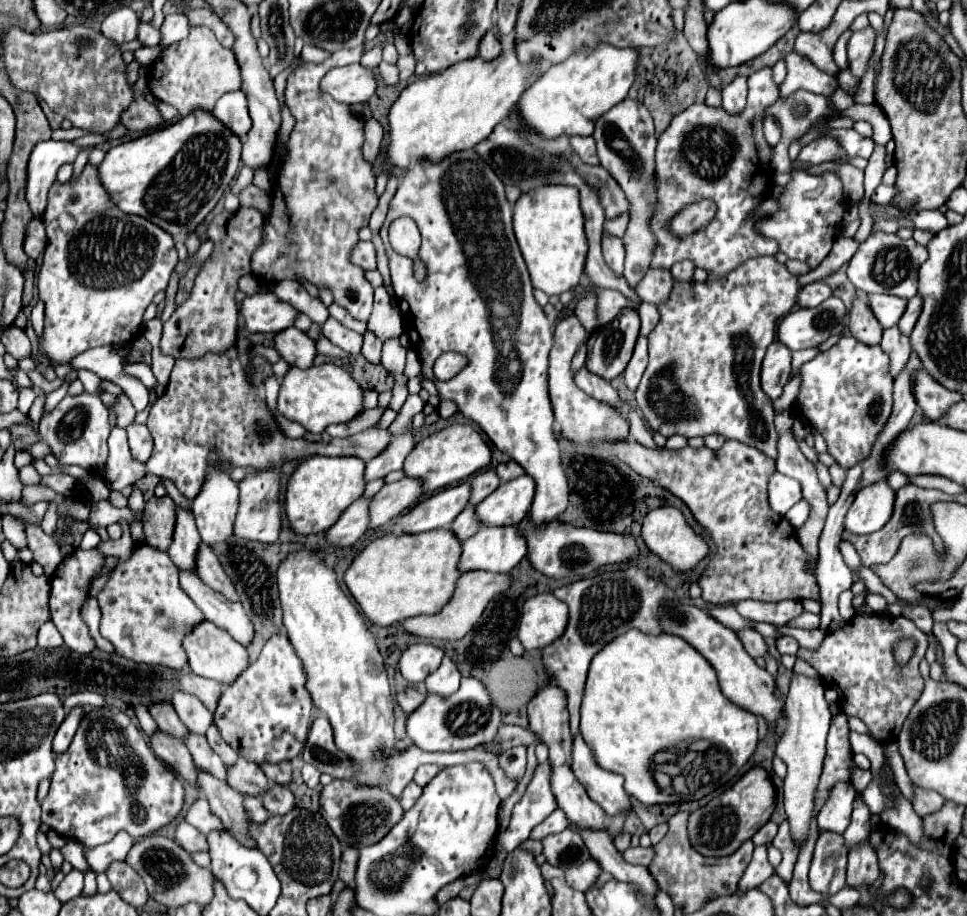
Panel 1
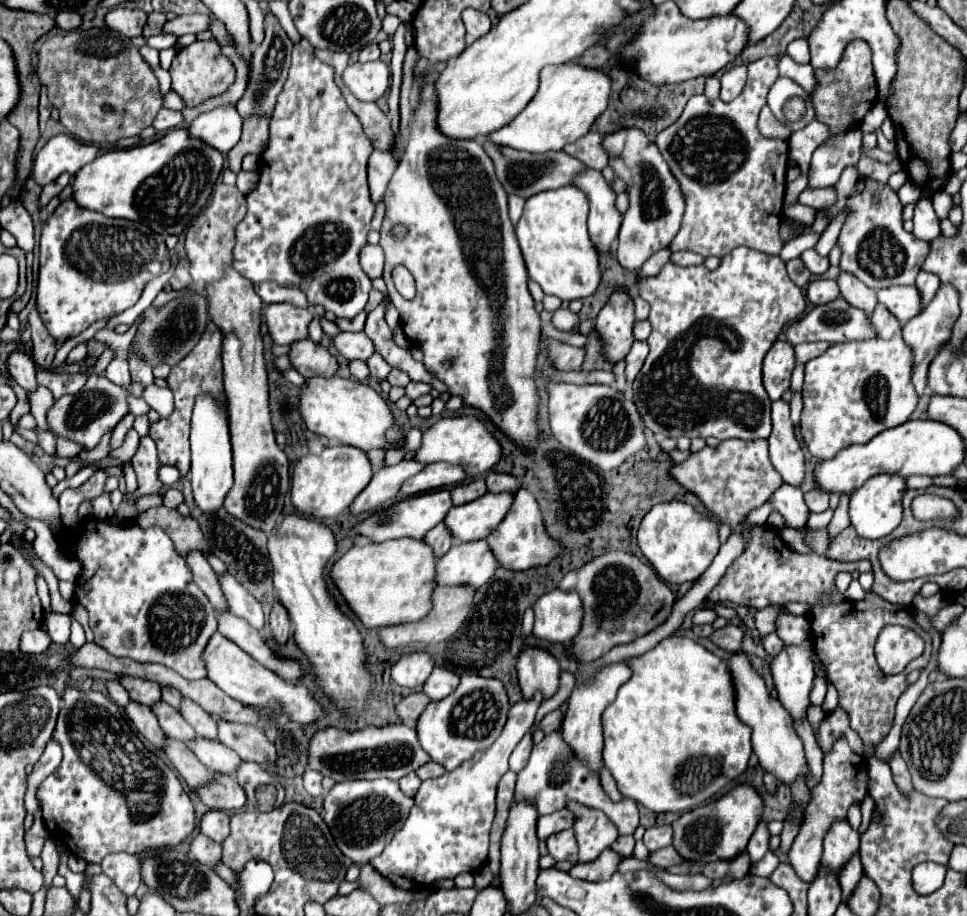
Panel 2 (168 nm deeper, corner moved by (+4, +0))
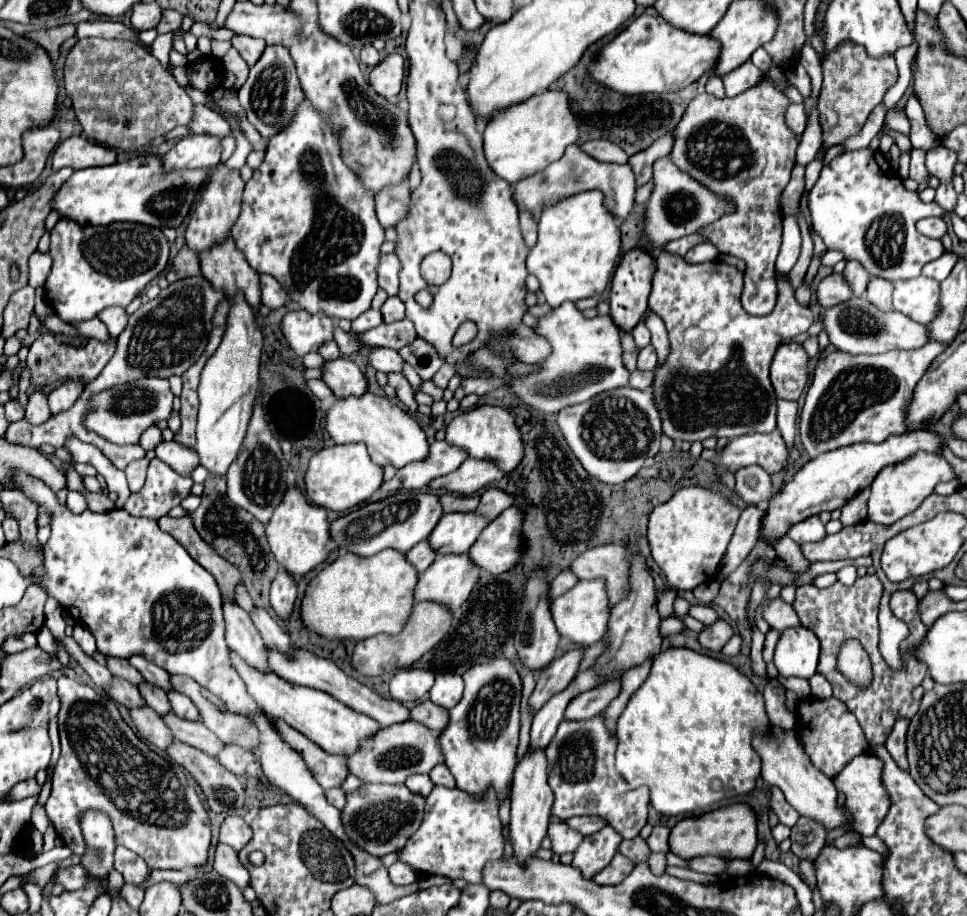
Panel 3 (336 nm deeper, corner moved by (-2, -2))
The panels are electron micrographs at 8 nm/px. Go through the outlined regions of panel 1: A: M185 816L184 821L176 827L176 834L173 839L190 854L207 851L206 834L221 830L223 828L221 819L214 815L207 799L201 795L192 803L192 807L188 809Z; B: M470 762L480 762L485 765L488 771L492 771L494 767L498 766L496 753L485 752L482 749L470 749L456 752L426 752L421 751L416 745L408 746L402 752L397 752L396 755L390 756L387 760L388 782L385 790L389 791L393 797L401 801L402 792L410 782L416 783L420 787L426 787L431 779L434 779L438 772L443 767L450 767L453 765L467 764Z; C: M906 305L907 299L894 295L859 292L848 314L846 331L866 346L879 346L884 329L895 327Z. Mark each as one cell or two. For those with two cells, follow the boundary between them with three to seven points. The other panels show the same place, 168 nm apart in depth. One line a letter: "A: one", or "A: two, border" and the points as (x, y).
A: two, border (184, 822), (195, 826), (205, 835)
B: two, border (441, 767), (435, 763), (423, 763), (413, 774), (413, 781)
C: two, border (867, 294), (867, 304), (883, 329)

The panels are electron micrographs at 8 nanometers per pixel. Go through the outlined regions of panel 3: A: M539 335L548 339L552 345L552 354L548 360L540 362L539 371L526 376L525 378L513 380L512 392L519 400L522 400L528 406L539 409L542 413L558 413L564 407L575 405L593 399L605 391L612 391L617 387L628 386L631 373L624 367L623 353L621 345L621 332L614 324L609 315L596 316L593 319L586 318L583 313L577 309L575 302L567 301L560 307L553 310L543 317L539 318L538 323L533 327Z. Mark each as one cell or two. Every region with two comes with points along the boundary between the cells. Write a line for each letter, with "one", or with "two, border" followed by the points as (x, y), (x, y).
A: one

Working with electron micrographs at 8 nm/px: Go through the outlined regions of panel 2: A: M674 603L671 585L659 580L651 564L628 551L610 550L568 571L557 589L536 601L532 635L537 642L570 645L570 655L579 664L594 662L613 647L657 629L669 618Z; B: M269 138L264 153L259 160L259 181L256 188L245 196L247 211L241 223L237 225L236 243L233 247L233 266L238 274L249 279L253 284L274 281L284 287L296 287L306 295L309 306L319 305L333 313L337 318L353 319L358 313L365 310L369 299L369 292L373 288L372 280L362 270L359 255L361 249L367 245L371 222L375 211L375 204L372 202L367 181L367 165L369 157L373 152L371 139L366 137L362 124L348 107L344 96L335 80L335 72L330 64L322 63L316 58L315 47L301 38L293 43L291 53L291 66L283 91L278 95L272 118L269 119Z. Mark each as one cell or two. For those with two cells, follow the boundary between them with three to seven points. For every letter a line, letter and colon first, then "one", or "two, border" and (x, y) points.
A: two, border (558, 588), (564, 590), (573, 589), (581, 599), (581, 629), (569, 642), (570, 644)
B: one

